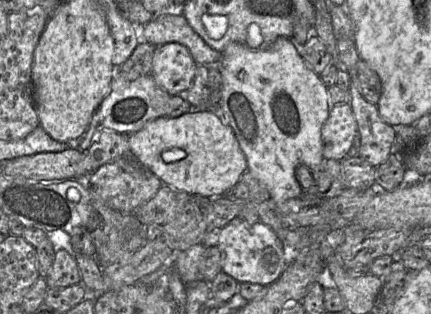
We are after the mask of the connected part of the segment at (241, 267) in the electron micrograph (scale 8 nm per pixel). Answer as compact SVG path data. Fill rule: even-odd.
M238 217L218 231L217 247L221 253L222 271L238 283L269 286L283 273L289 263L289 252L276 234L261 221L248 224Z

